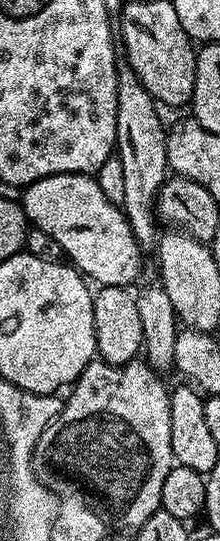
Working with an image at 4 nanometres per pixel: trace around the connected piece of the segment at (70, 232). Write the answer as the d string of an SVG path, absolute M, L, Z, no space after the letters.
M57 173L51 177L40 179L36 183L25 186L20 204L26 212L27 222L40 231L48 231L56 243L60 243L63 254L79 273L91 282L98 281L103 285L133 286L133 281L142 273L143 246L132 235L132 227L125 213L108 199L104 199L104 191L100 191L97 180L88 173Z

